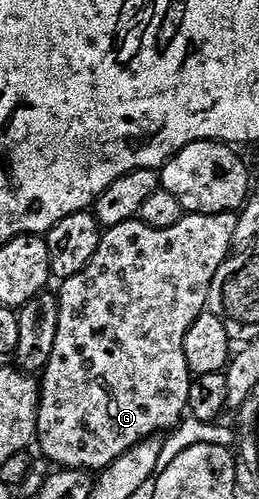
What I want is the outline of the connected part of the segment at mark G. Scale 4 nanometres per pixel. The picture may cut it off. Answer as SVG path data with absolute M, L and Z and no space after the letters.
M190 212L181 216L178 222L174 222L174 226L165 228L151 228L138 218L115 224L101 231L98 250L94 250L94 258L90 258L90 262L86 262L86 266L82 270L78 270L78 274L67 276L64 280L59 281L60 292L55 293L57 330L54 333L53 350L51 350L49 360L42 369L42 375L38 380L40 405L36 407L36 434L34 437L35 443L37 445L40 443L41 454L46 459L53 460L51 462L53 465L61 468L99 470L105 468L110 462L114 462L114 458L118 458L138 442L155 437L157 434L167 433L180 423L182 413L188 406L188 391L192 381L184 353L186 330L190 330L190 322L194 322L194 318L198 318L198 314L205 311L210 290L210 278L214 278L214 270L218 270L218 266L230 255L230 249L233 247L232 236L236 218L236 212L215 212L214 214Z

